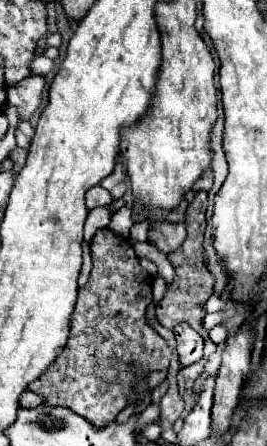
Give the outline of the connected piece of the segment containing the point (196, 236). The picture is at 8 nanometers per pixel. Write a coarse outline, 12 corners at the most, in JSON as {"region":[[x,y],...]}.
{"region":[[195,193],[185,215],[187,239],[167,255],[175,277],[155,305],[157,321],[203,327],[203,305],[215,277],[203,249],[207,193]]}

